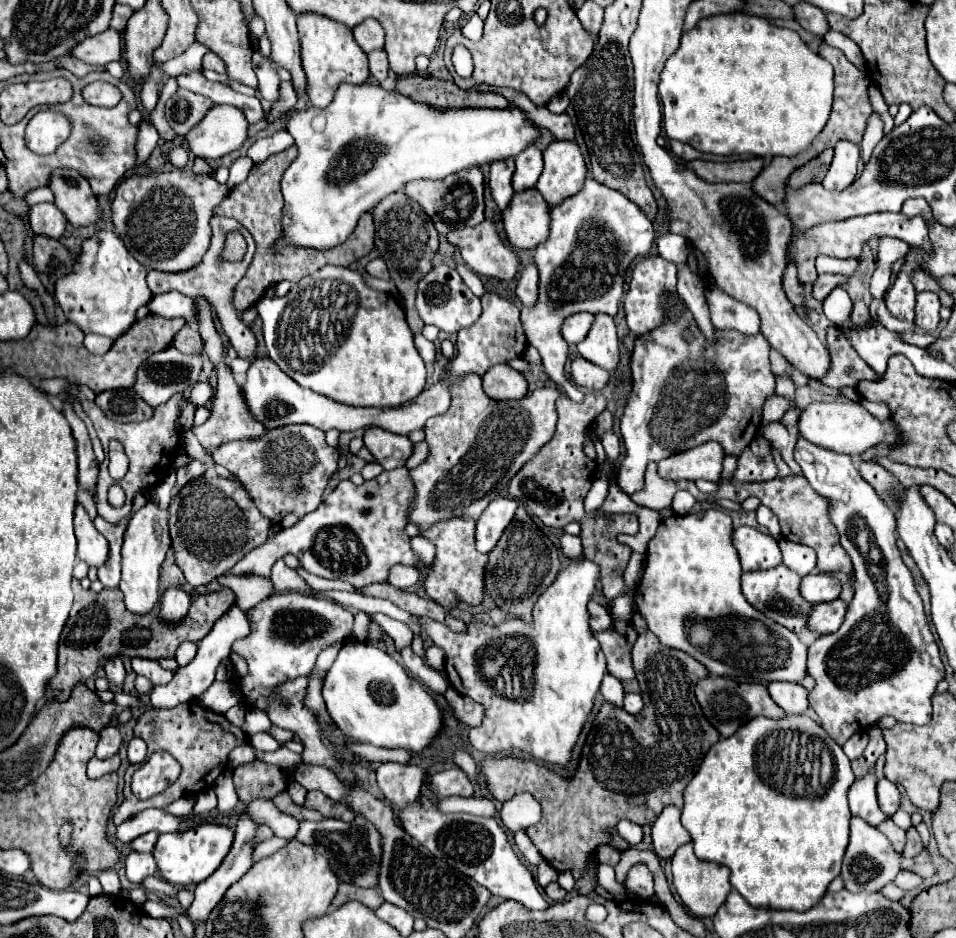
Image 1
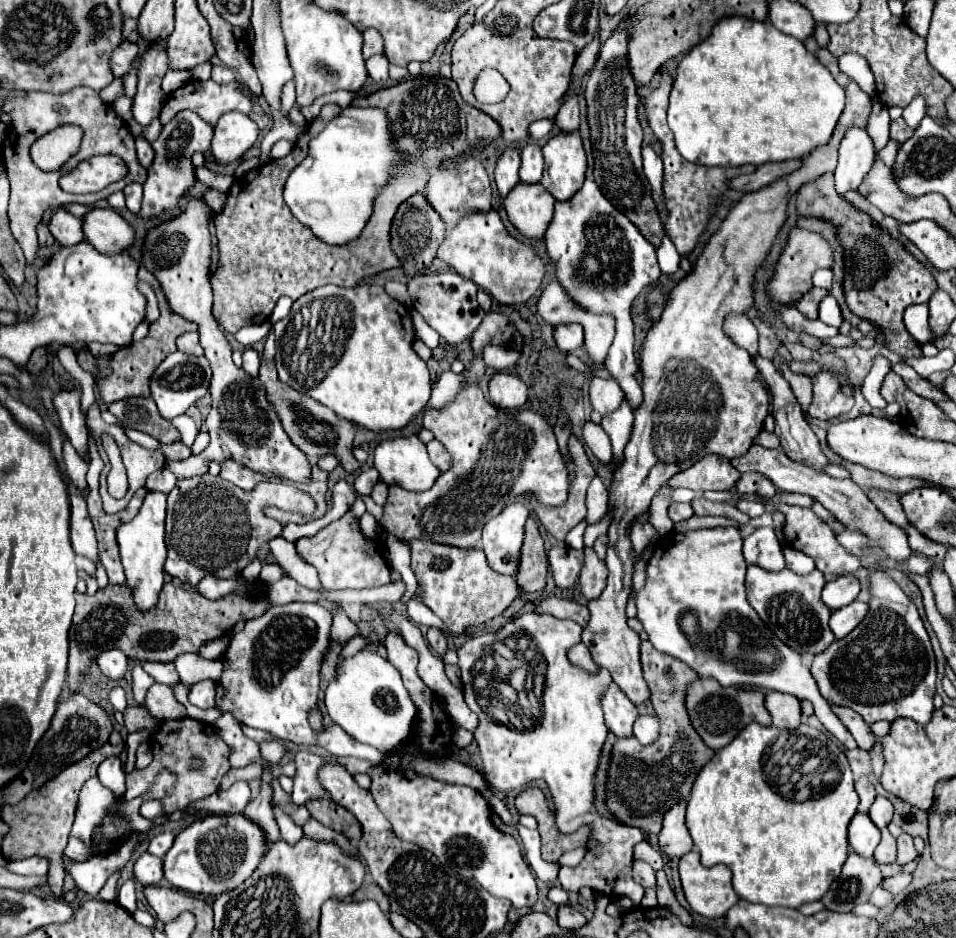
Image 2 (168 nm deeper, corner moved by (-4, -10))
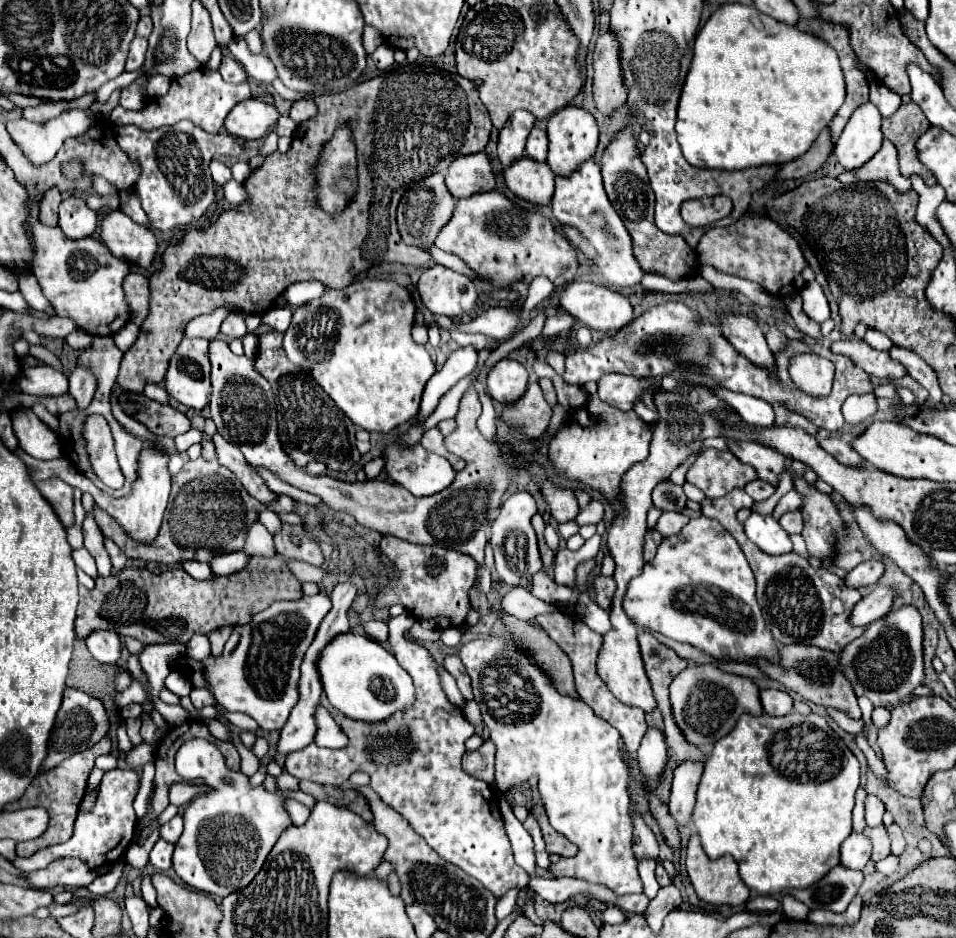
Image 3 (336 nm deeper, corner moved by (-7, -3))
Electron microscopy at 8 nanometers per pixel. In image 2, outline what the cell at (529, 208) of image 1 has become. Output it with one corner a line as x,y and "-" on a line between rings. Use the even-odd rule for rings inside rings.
518,182
506,196
504,208
518,232
522,232
526,238
542,238
548,222
552,220
554,202
554,196
540,182

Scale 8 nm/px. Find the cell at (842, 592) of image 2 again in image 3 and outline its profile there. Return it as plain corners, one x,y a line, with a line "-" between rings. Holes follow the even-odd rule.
865,561
861,565
857,565
855,569
851,569
843,583
847,583
847,587
865,587
865,585
875,585
877,579
883,575
883,563
881,561

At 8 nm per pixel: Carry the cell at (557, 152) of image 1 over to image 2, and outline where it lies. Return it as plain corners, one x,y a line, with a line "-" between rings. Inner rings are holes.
580,130
552,136
544,150
542,186
554,198
572,198
584,182
586,152

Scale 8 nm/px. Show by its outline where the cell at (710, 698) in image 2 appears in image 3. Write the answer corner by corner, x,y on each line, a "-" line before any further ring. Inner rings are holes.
689,665
681,671
671,683
671,705
673,717
681,727
687,741
701,747
703,751
711,749
711,745
727,735
743,713
749,715
763,715
763,705
759,699
759,687
739,675
731,675
721,671
717,665

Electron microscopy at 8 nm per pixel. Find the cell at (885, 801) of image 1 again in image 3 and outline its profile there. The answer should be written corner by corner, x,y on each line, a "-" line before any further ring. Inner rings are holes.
869,795
867,801
865,801
865,821
867,821
867,827
877,827
877,825
883,825
883,813
887,811
885,809
885,803
877,797
877,795

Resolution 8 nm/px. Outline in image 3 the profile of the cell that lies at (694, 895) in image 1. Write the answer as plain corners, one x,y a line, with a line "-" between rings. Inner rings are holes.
691,835
689,845
687,845
687,857
685,857
685,867
689,873
689,881
695,887
697,895
711,903
711,905
741,905
749,897
749,889
743,885
737,873
737,863
731,859
731,855
723,855
719,859
709,859
699,843
699,835

